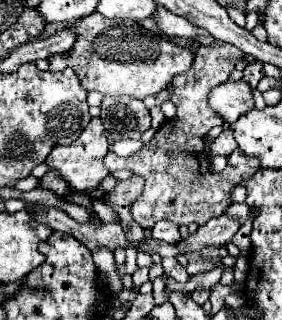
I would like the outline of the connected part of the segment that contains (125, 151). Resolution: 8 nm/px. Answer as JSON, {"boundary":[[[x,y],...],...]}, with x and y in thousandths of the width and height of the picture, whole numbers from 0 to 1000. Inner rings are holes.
{"boundary":[[[429,434],[429,441],[415,441],[415,447],[422,447],[422,453],[415,453],[422,472],[408,472],[408,478],[415,478],[415,484],[436,484],[436,491],[486,478],[493,459],[507,459],[500,441],[465,441],[465,434]]]}

